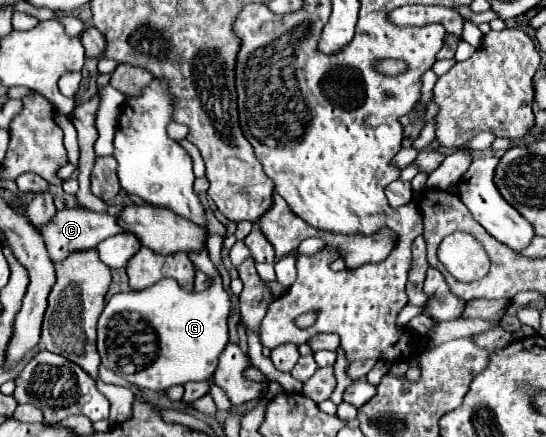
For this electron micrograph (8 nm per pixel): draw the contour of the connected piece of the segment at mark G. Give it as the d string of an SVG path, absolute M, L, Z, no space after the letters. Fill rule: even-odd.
M208 248L188 252L188 258L196 270L206 272L206 276L212 280L210 288L204 292L188 292L174 279L160 280L144 290L114 294L98 319L96 347L102 364L140 388L162 392L170 386L186 384L190 380L206 380L214 374L218 356L228 344L226 322L230 314L230 296L222 286L222 278L208 254ZM107 337L110 338L110 344Z

